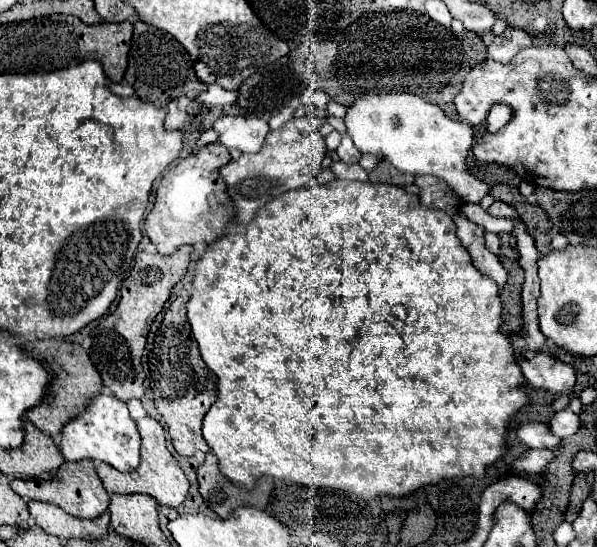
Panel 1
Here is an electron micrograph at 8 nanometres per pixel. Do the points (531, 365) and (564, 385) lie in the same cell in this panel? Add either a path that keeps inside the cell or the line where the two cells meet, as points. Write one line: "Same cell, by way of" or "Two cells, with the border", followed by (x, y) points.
Same cell, by way of (547, 374)

